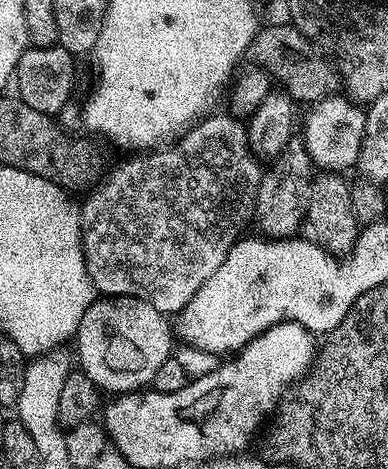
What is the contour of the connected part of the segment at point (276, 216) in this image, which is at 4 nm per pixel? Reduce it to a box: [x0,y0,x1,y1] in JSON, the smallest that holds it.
[254,136,314,239]

